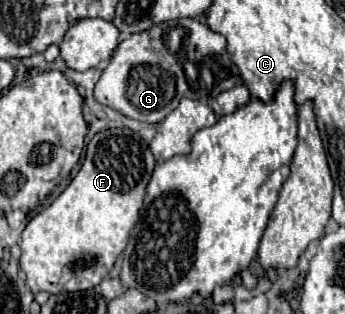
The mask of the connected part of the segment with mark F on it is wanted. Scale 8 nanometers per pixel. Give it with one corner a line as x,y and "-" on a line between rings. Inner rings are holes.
120,127
120,129
104,129
96,133
88,147
86,157
80,165
78,175
68,183
68,187
52,201
50,207
40,211
22,231
22,257
20,269
26,273
26,283
32,293
48,291
84,291
96,287
104,277
108,277
114,267
118,255
124,251
128,243
128,235
140,217
140,207
146,195
146,185
154,171
154,157
148,143
140,137
138,131

